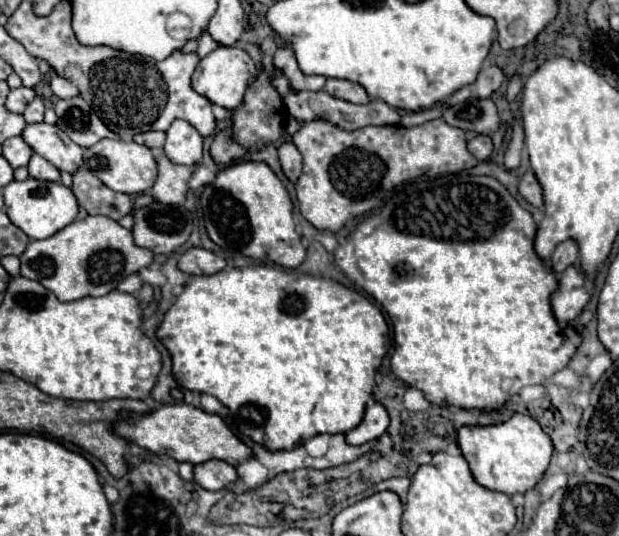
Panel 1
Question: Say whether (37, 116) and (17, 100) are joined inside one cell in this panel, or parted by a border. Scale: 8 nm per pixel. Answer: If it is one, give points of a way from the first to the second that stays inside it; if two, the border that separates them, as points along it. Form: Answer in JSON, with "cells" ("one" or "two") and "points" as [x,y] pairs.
{"cells":"two","points":[[23,115],[23,112],[27,109],[27,106],[36,98],[36,95]]}

